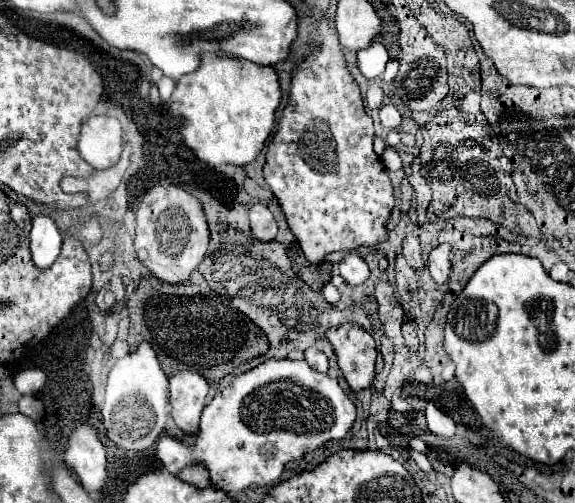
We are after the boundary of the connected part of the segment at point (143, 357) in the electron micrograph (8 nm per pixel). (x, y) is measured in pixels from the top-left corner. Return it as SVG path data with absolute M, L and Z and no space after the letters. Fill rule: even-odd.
M142 342L136 352L120 358L108 374L106 400L102 408L102 422L106 434L112 442L116 442L126 450L146 450L162 436L168 416L170 416L168 378L162 372L158 356L152 350L152 346ZM136 396L142 396L142 406L136 406Z

